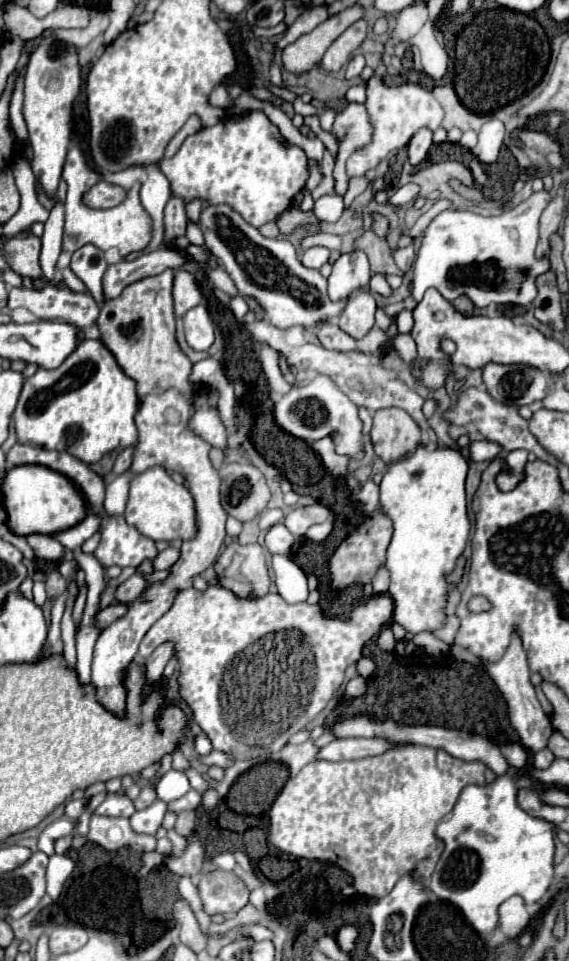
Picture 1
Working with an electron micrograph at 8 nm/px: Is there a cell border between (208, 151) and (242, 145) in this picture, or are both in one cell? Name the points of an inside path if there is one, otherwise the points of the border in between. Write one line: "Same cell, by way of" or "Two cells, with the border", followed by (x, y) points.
Same cell, by way of (224, 163), (235, 145)

